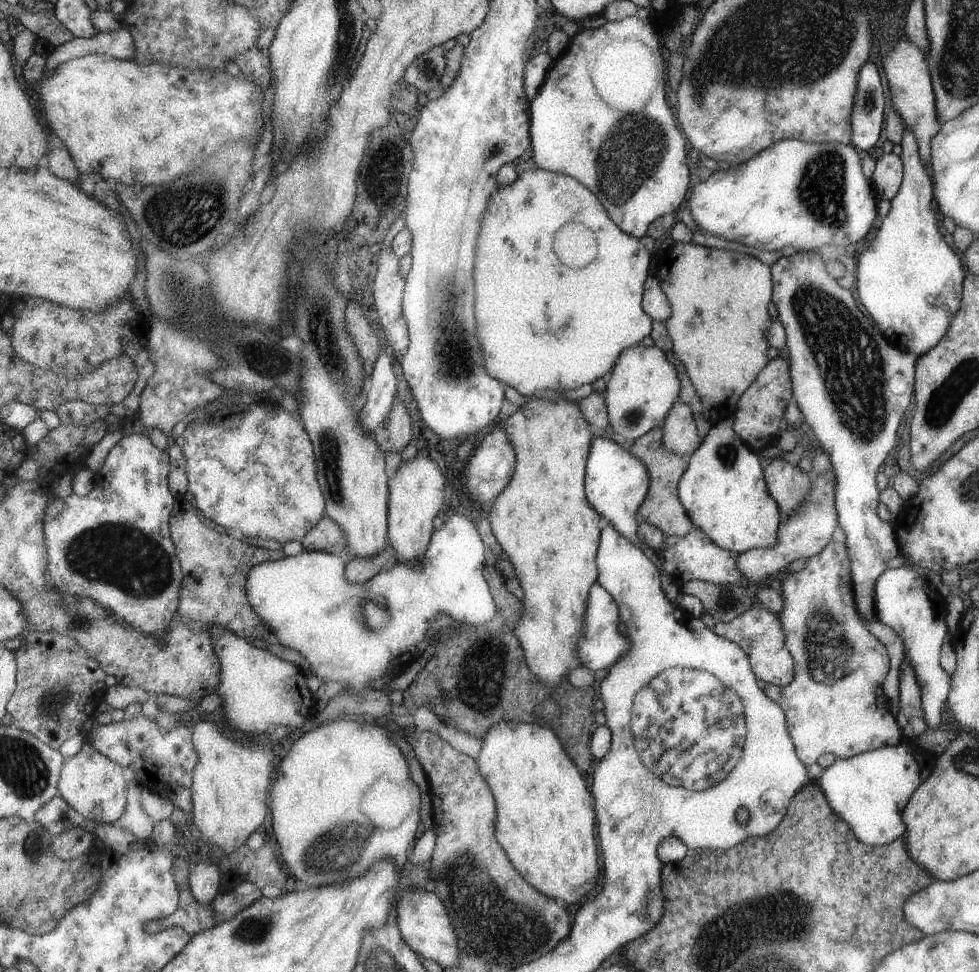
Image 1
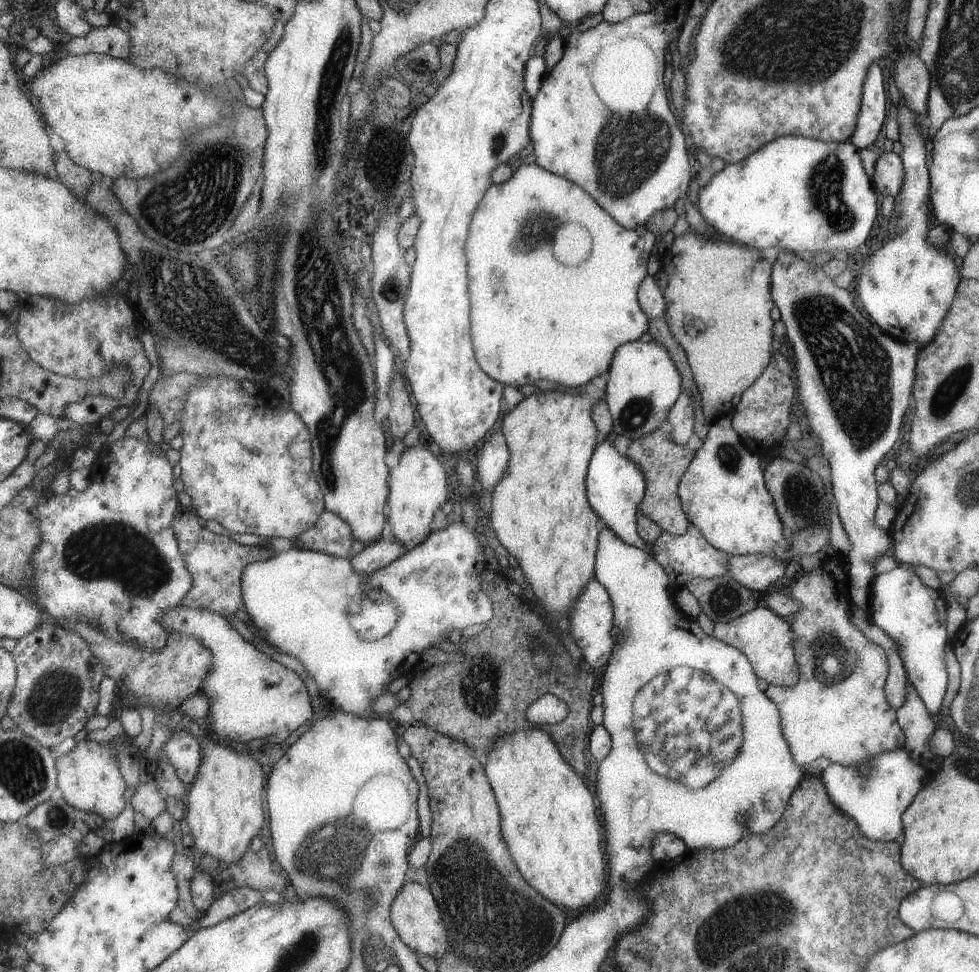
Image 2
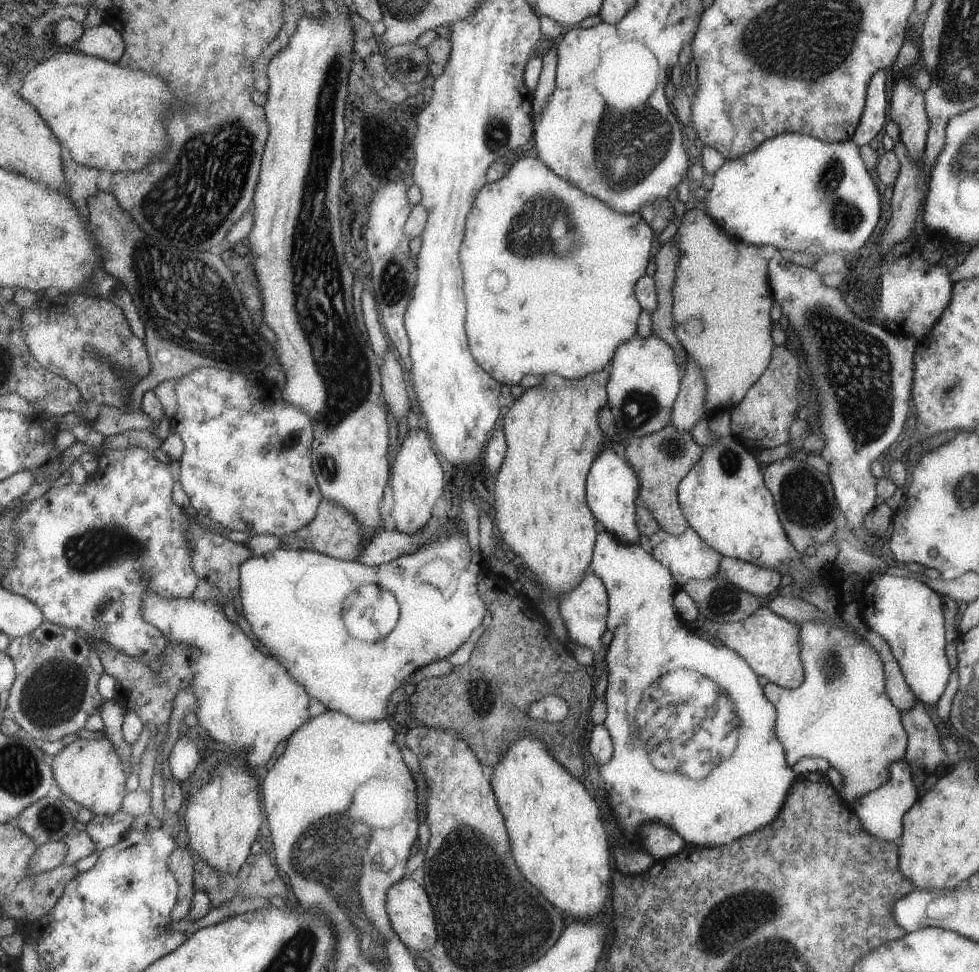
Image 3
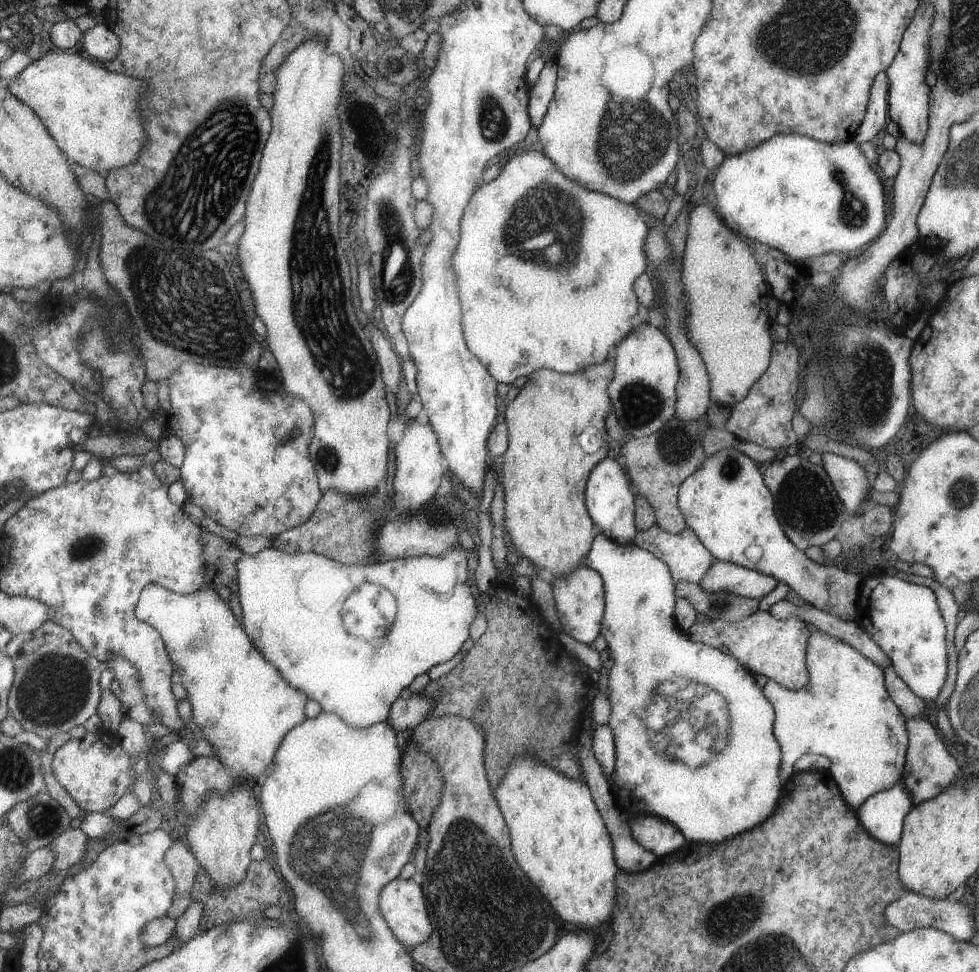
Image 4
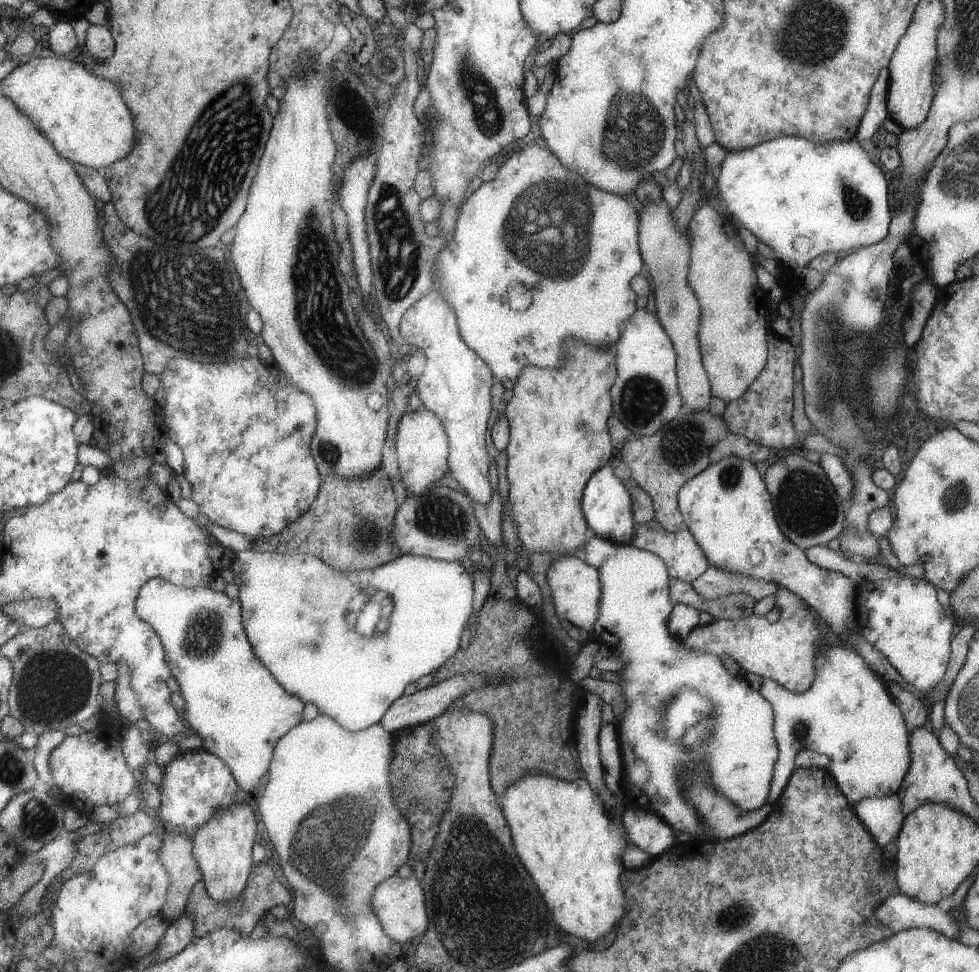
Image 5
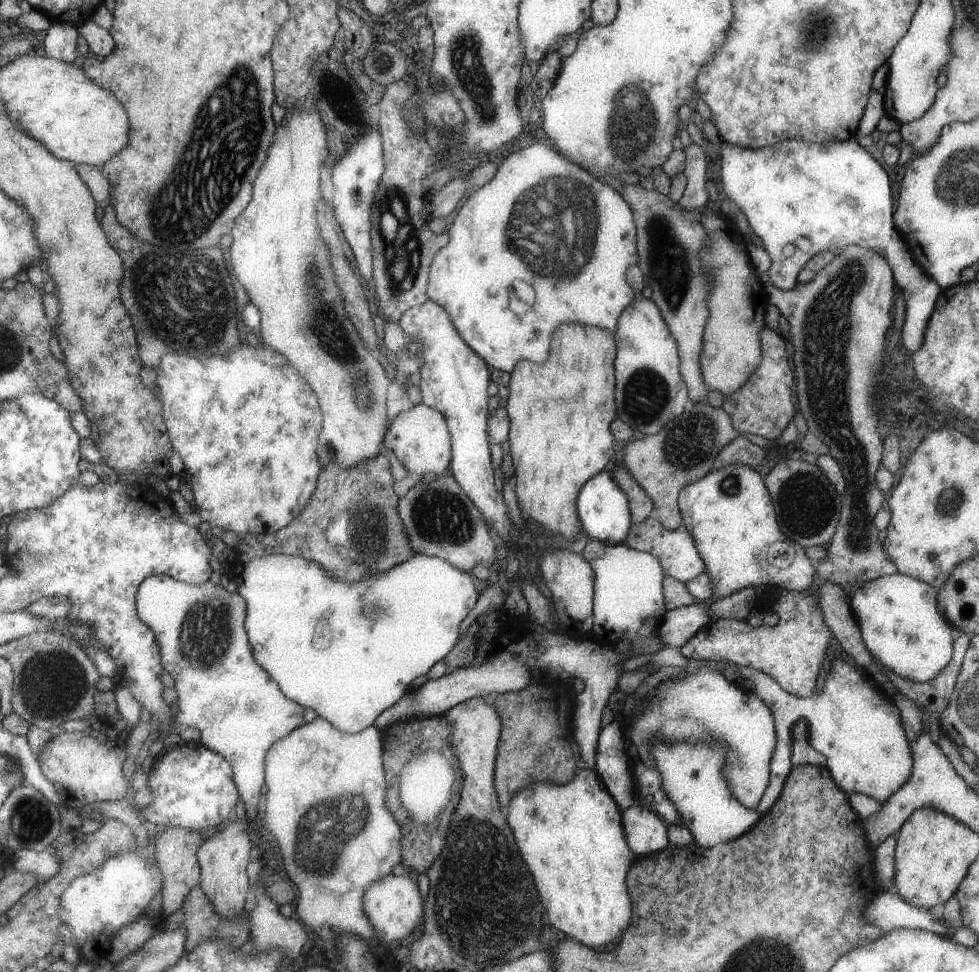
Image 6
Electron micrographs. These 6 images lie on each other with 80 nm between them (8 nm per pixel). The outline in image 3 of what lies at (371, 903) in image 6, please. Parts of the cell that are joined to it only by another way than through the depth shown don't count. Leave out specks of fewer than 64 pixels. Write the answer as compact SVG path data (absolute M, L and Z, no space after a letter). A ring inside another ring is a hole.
M401 878L397 884L393 885L387 892L386 910L395 935L402 940L407 949L418 953L431 950L431 946L435 946L438 935L437 928L435 928L434 911L431 910L430 896L417 882Z

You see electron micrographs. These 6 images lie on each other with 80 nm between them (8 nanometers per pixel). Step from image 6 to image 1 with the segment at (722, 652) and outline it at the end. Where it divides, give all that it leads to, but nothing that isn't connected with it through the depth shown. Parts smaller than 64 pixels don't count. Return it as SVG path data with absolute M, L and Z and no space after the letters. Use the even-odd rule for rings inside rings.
M755 603L745 613L738 615L730 622L715 623L714 632L721 638L743 646L743 650L747 650L747 654L751 654L750 662L755 678L759 678L759 681L765 685L783 687L794 681L794 660L783 642L783 632L781 632L779 620L764 607Z

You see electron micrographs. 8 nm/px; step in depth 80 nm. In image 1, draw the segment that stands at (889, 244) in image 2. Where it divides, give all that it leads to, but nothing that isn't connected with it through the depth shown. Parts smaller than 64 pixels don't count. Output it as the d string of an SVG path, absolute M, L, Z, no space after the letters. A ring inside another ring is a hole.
M904 128L901 138L901 155L903 164L902 185L898 194L890 202L890 213L883 220L879 230L867 250L859 256L857 262L857 276L855 276L855 288L859 302L875 318L875 326L891 338L891 342L899 342L897 346L903 346L903 350L911 352L916 359L929 352L939 342L941 336L945 336L945 330L949 328L949 320L953 318L955 310L959 308L961 298L961 280L963 280L963 268L955 252L943 242L937 220L933 212L933 186L931 180L923 168L922 158L919 158L918 144L909 128Z

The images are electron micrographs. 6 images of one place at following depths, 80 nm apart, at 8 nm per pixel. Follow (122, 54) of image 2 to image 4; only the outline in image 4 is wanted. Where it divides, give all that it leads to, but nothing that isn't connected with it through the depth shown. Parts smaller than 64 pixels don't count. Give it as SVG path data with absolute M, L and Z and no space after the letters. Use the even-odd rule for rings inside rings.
M99 23L84 34L79 50L103 64L112 61L119 54L120 46L117 33L106 23Z

